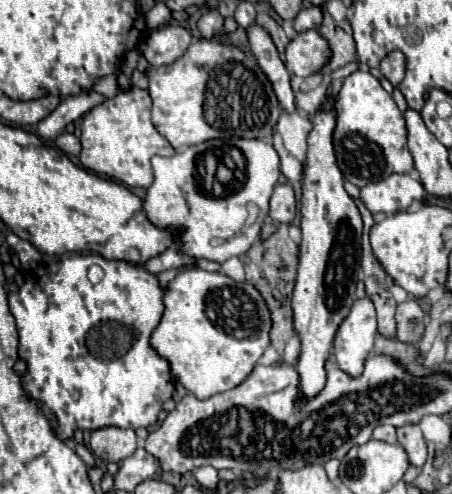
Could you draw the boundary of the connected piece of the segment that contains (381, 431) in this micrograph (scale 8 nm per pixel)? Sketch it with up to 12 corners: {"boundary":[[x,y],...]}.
{"boundary":[[377,426],[375,440],[395,444],[397,434],[393,426]]}

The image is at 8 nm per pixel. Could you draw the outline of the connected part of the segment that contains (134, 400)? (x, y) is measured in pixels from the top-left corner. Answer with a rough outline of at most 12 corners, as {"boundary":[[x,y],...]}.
{"boundary":[[97,254],[7,296],[59,440],[157,420],[163,290]]}

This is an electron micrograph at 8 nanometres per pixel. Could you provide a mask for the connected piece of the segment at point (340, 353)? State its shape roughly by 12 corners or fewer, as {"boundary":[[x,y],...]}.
{"boundary":[[357,300],[339,326],[333,362],[361,376],[377,334],[375,308]]}

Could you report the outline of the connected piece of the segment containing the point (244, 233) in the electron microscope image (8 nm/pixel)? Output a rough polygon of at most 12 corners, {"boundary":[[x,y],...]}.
{"boundary":[[233,138],[245,182],[201,186],[213,142],[153,156],[143,202],[181,252],[219,264],[259,238],[279,180],[269,142]]}

